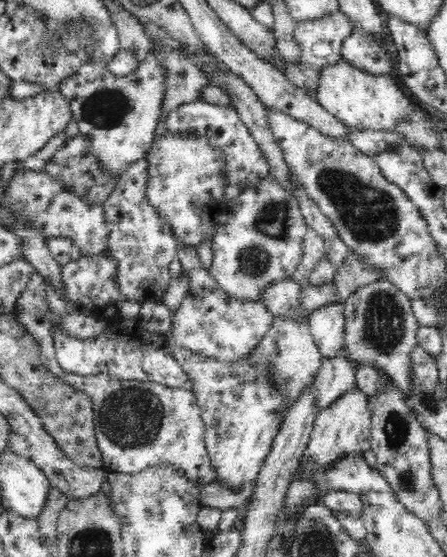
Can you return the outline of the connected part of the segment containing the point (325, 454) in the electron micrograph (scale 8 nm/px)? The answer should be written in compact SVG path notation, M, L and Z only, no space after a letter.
M353 387L343 396L339 396L329 408L317 412L309 442L304 450L302 461L312 462L316 468L327 468L347 454L363 454L370 448L371 413L368 407L368 395Z

